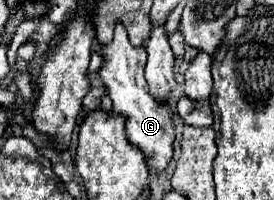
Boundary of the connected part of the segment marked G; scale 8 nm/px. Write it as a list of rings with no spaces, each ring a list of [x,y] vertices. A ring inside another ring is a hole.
[[[117,22],[115,36],[109,44],[99,46],[99,56],[103,58],[103,66],[99,68],[99,76],[105,84],[105,90],[113,102],[113,110],[117,114],[123,114],[127,118],[127,138],[131,144],[143,150],[145,158],[155,170],[163,170],[167,162],[173,156],[173,124],[171,124],[171,110],[165,104],[159,104],[151,94],[145,80],[145,62],[147,62],[147,50],[143,46],[131,46],[125,26]]]

